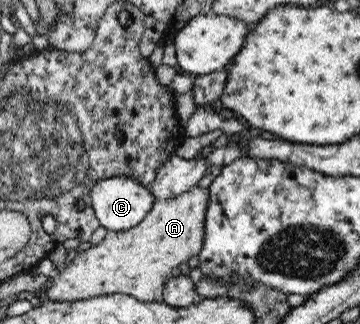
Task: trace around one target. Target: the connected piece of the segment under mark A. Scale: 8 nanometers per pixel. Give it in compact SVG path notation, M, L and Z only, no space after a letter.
M194 186L186 193L167 200L155 200L146 213L146 217L132 229L126 231L107 230L105 238L97 244L85 245L72 254L70 260L61 268L60 275L55 277L44 292L46 301L71 302L108 293L123 293L135 297L138 301L154 302L156 291L162 291L163 285L172 270L199 255L204 241L204 221L208 205L207 189Z

